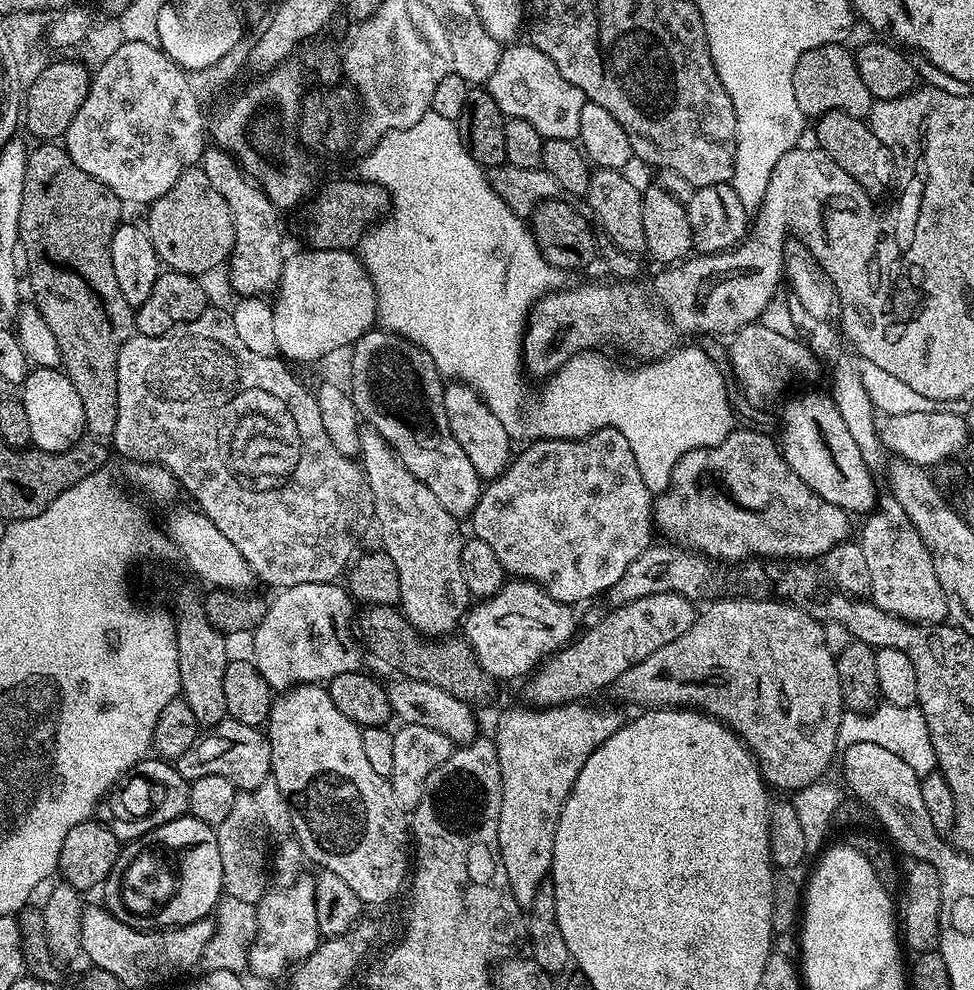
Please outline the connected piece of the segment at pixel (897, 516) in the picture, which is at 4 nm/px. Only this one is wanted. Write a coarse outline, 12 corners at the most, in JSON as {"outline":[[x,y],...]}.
{"outline":[[891,494],[858,543],[872,603],[907,620],[949,619],[918,530]]}

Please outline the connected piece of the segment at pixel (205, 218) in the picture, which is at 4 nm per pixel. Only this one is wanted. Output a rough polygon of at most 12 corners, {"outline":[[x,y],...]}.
{"outline":[[200,166],[147,205],[165,269],[200,278],[231,257],[230,206]]}

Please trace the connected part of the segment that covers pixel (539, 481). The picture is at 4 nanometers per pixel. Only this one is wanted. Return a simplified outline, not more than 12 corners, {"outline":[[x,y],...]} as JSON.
{"outline":[[613,428],[538,440],[471,535],[577,606],[654,543],[654,493]]}

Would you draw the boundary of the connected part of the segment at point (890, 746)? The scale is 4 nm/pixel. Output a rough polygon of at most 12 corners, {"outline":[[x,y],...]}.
{"outline":[[919,707],[845,711],[837,745],[874,742],[923,778],[937,771]]}

